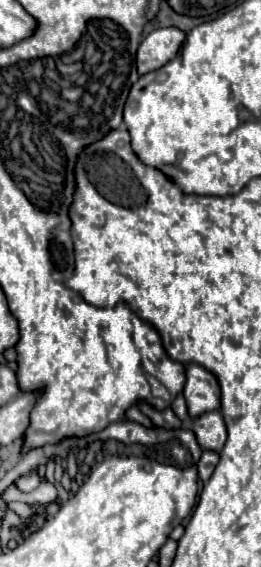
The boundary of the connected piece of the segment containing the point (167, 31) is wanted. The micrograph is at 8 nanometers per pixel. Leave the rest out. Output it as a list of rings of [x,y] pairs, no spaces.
[[[158,28],[152,30],[138,46],[136,66],[138,74],[148,74],[162,68],[166,62],[176,58],[186,34],[178,28]]]

